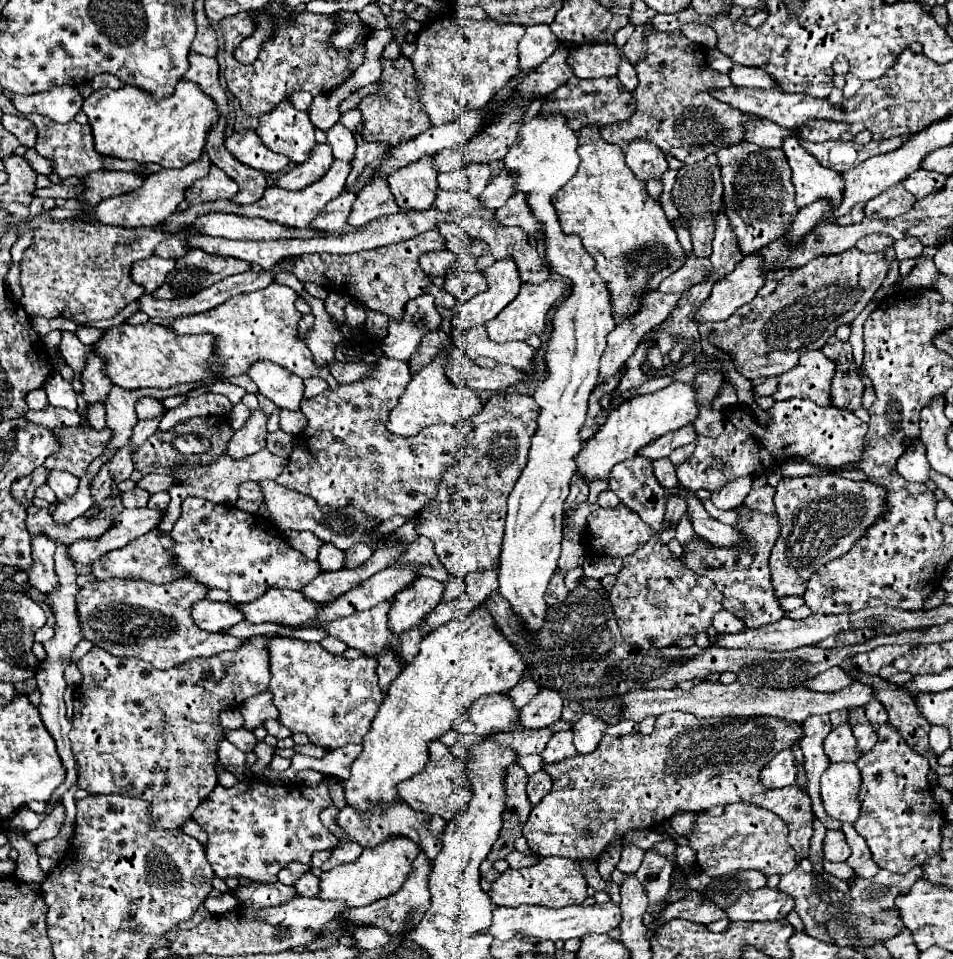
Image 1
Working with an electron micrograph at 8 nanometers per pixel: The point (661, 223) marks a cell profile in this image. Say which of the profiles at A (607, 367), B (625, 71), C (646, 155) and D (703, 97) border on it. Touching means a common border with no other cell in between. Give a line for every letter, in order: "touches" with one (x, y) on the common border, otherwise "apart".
A: touches (635, 313)
B: apart
C: touches (631, 169)
D: touches (610, 142)

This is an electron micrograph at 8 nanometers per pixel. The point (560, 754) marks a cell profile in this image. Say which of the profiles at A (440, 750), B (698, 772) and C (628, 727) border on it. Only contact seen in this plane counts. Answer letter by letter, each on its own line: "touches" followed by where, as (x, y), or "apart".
A: apart
B: touches (560, 760)
C: apart

